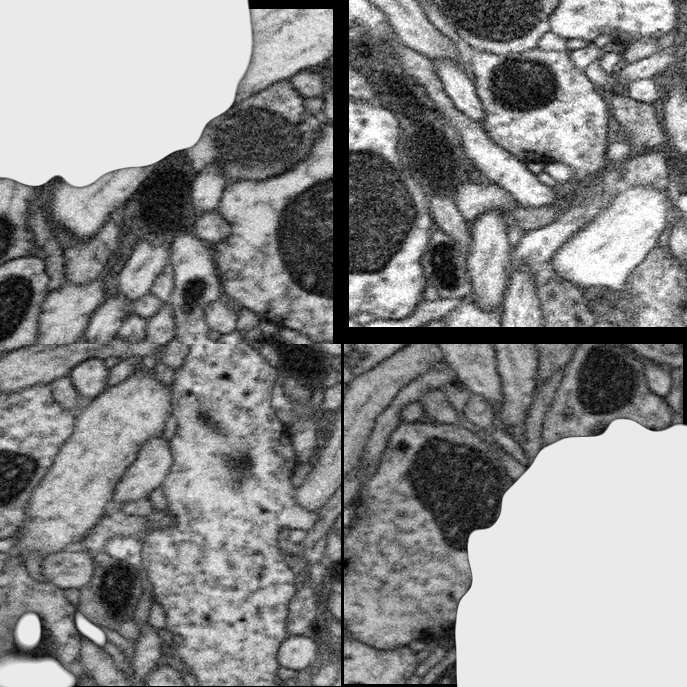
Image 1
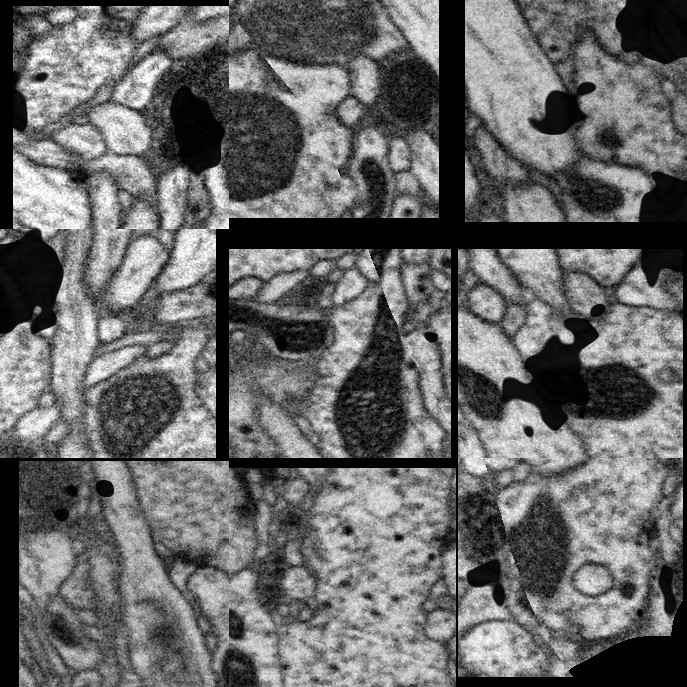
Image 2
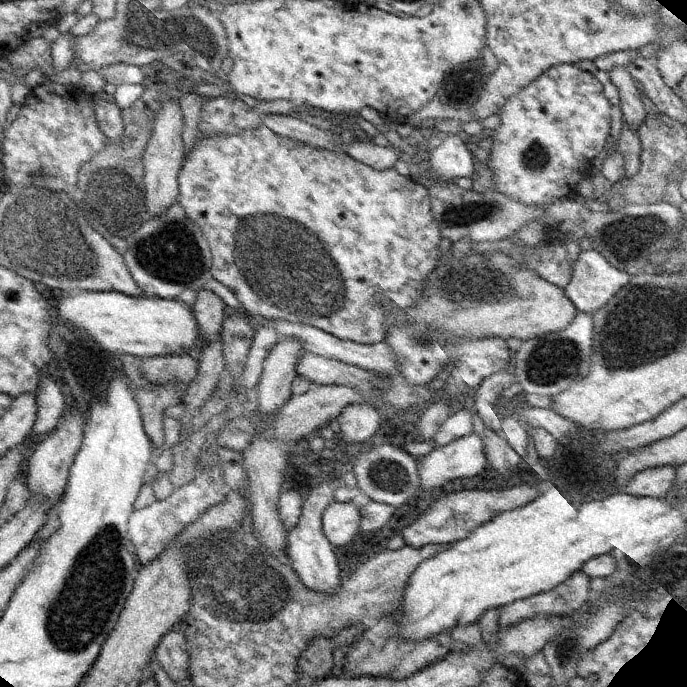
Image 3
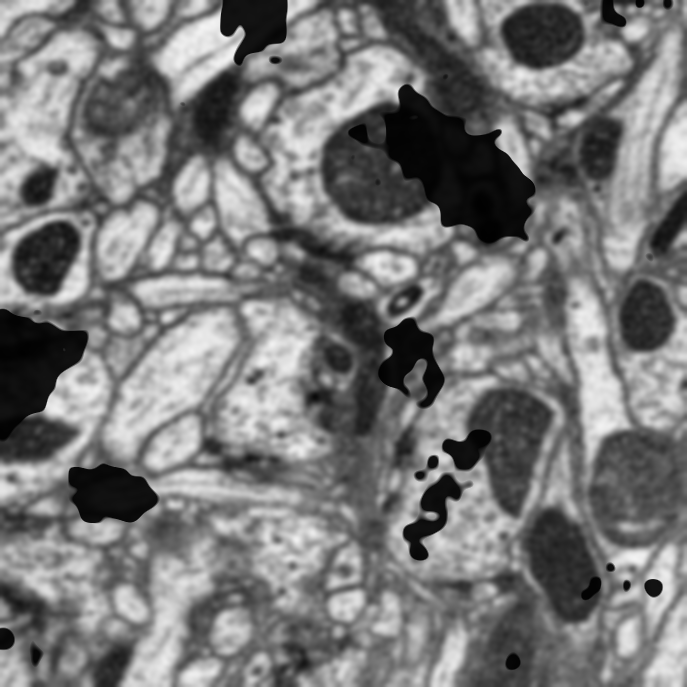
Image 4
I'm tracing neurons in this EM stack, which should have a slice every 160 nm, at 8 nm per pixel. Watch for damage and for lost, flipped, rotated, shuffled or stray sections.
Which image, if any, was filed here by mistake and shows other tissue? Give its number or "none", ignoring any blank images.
none

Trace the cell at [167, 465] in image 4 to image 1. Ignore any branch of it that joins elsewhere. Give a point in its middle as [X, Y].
[153, 462]

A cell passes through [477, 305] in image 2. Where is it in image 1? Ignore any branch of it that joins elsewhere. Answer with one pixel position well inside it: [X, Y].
[89, 377]

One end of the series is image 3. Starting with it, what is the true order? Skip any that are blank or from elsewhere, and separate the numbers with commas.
3, 2, 1, 4

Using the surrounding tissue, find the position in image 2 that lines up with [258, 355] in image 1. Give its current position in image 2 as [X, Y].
[345, 301]

